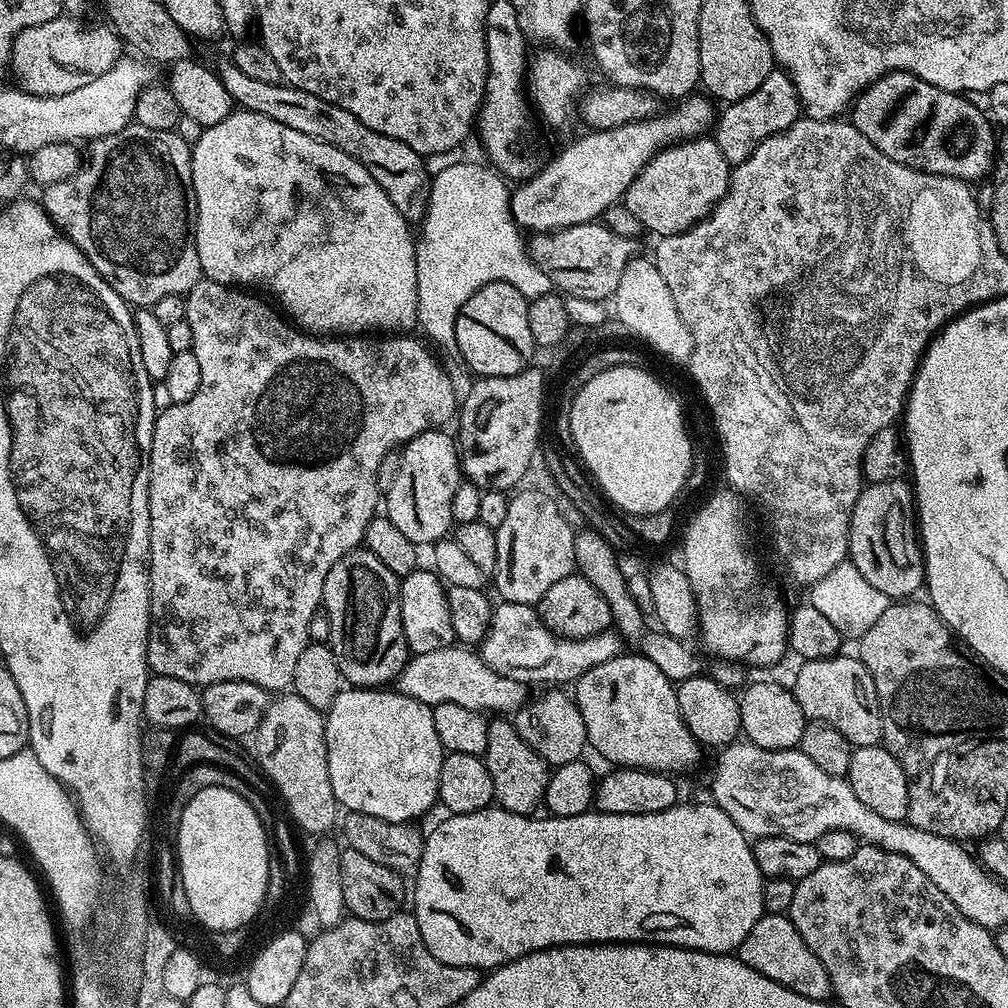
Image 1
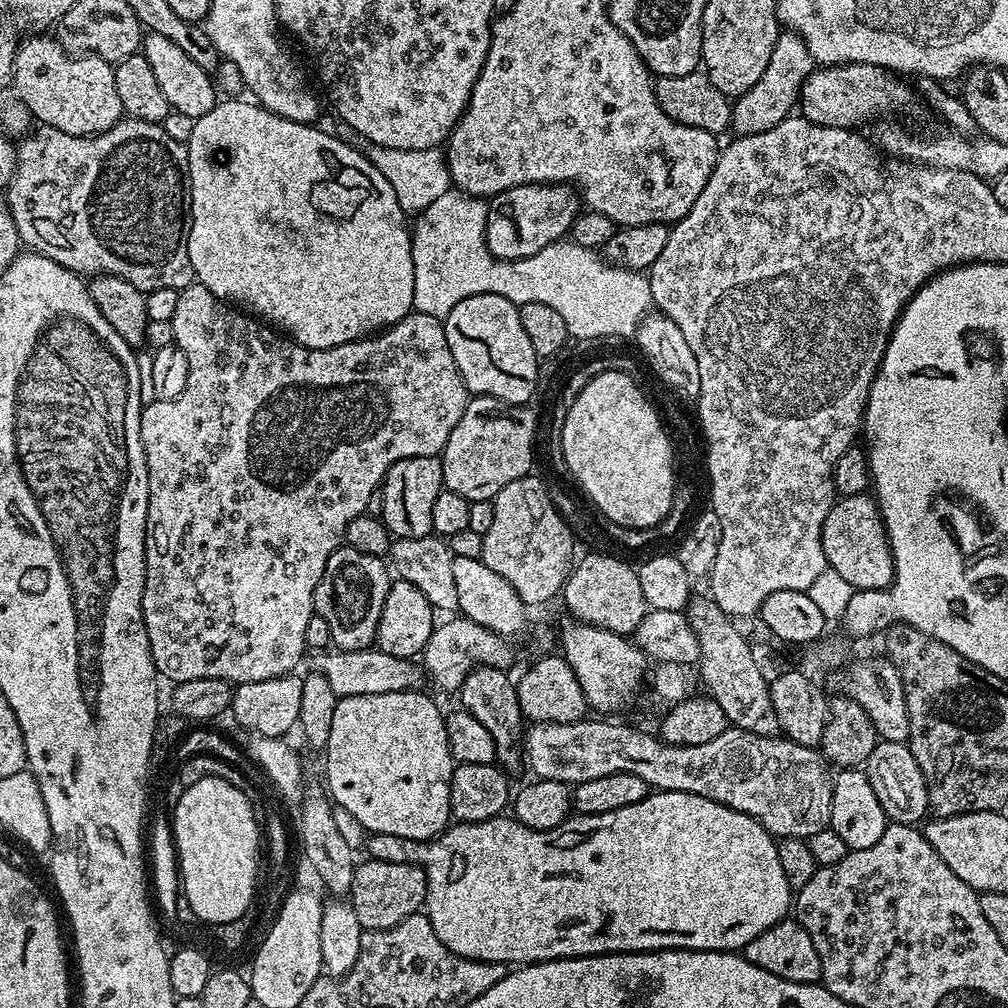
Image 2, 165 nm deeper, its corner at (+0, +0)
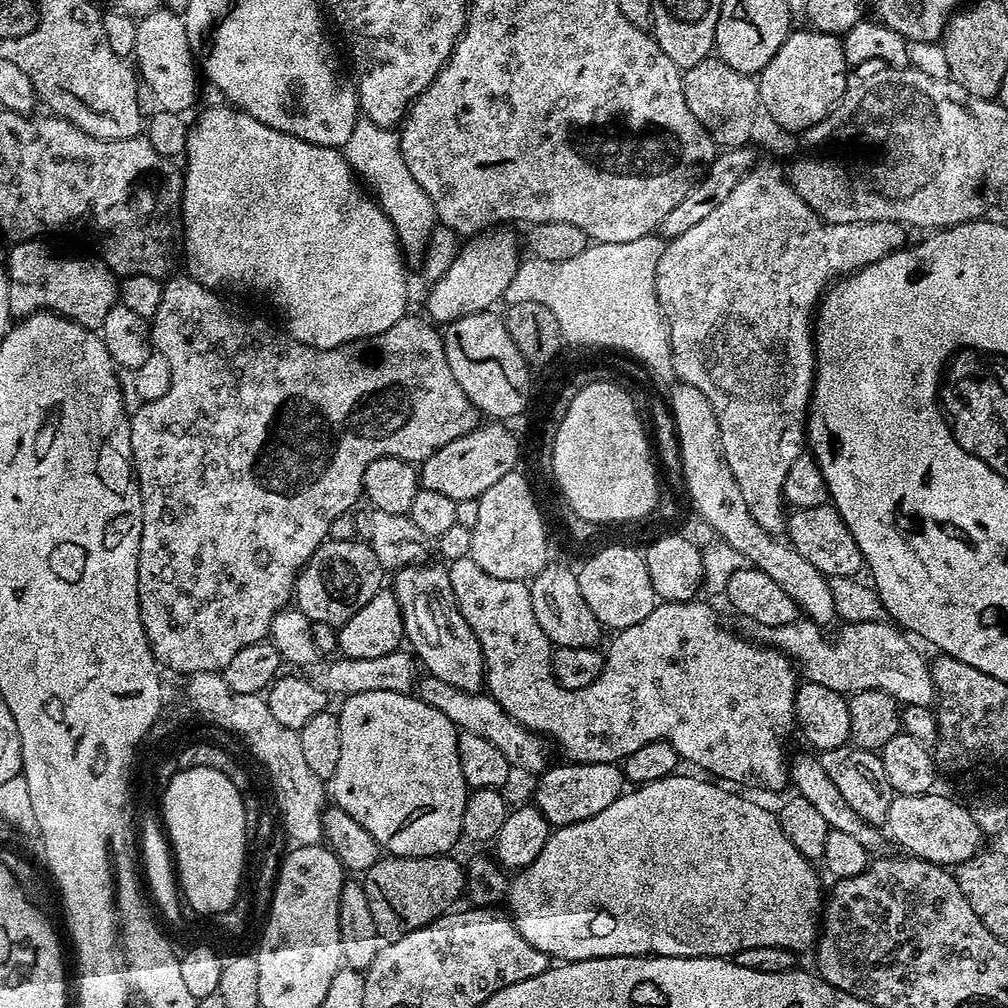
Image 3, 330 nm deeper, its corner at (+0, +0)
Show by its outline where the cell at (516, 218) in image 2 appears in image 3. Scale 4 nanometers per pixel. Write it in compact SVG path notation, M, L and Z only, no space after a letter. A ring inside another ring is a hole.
M500 226L495 230L485 230L459 245L446 274L442 274L442 278L429 287L432 289L428 292L427 315L437 325L447 326L463 316L489 311L493 307L492 303L503 297L522 259L515 234L506 229Z

